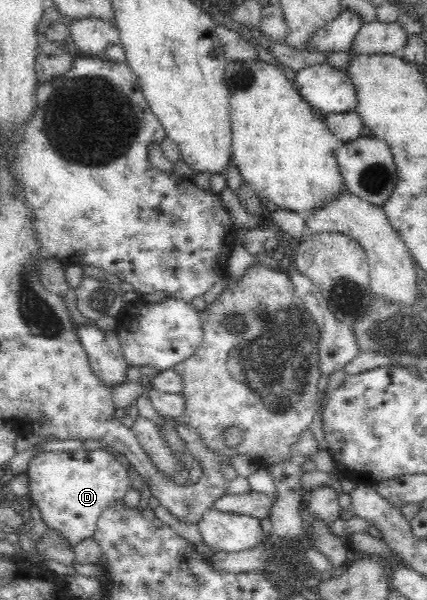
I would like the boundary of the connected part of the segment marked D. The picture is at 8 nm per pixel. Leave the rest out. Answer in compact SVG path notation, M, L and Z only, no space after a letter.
M104 449L79 452L42 452L29 460L25 474L29 488L28 499L37 506L41 519L45 522L49 532L57 533L61 539L65 539L65 543L71 549L94 534L101 514L111 504L121 501L130 489L127 468Z

